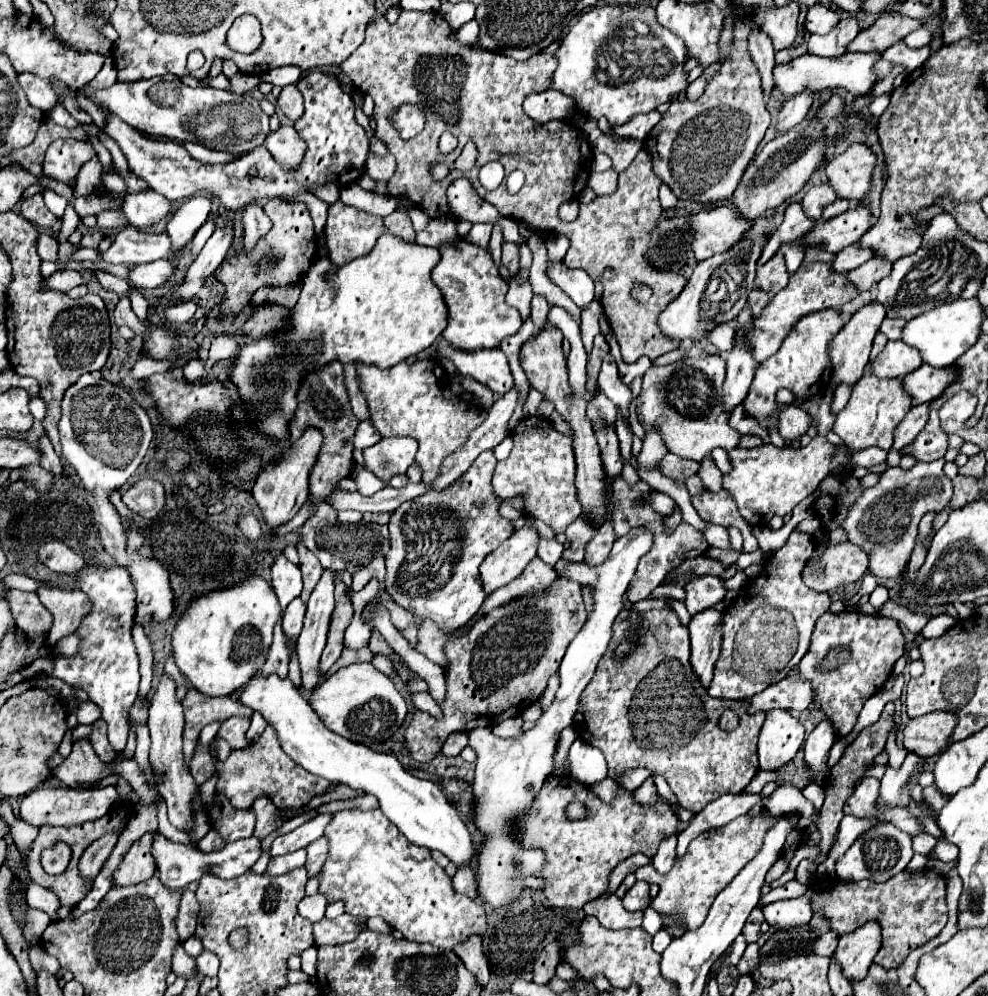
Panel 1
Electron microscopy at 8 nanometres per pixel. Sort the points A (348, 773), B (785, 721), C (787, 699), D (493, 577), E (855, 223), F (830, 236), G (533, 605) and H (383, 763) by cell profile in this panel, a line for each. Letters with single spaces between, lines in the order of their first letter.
A H
B
C
D
E F
G

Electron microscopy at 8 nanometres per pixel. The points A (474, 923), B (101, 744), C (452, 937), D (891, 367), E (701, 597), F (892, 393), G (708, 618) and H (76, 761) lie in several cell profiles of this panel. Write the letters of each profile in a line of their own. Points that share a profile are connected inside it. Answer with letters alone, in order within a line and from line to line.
A C
B
D
E
F
G
H

